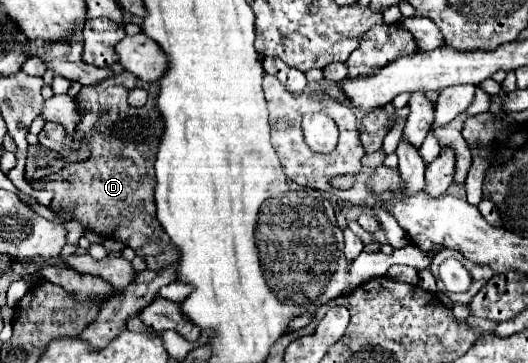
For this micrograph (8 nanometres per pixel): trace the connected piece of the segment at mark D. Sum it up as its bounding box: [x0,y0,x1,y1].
[39,77,177,271]

